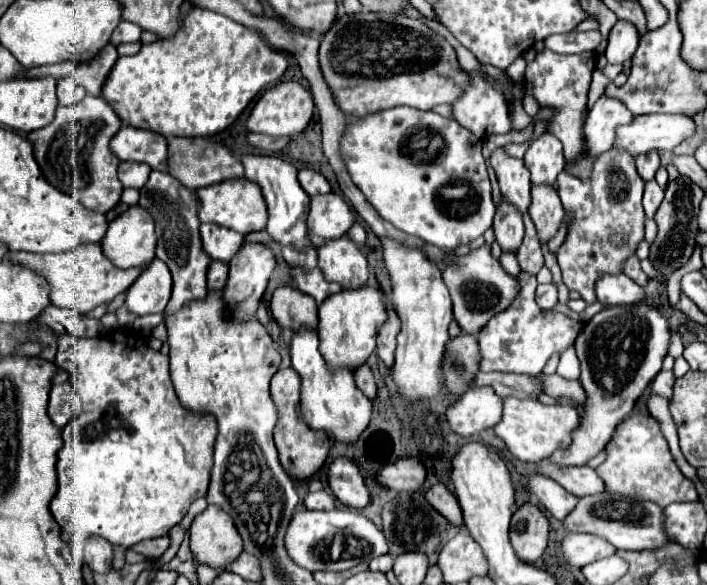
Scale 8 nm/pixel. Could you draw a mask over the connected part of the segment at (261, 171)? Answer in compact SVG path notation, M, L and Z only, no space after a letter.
M243 155L241 163L245 167L245 177L251 181L259 183L263 189L263 197L269 207L269 221L267 221L267 231L273 235L275 241L281 245L293 243L297 249L309 247L307 239L307 213L309 213L309 195L301 189L297 181L297 169L285 159L279 157L269 157L269 155Z

